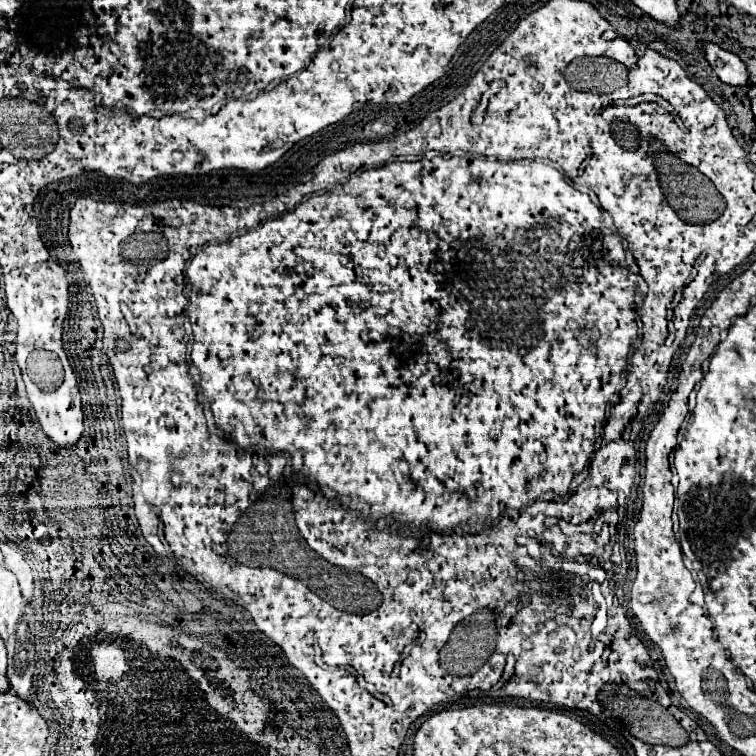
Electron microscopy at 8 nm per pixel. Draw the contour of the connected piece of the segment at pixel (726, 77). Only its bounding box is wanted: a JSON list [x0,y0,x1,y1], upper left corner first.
[704,43,748,85]

